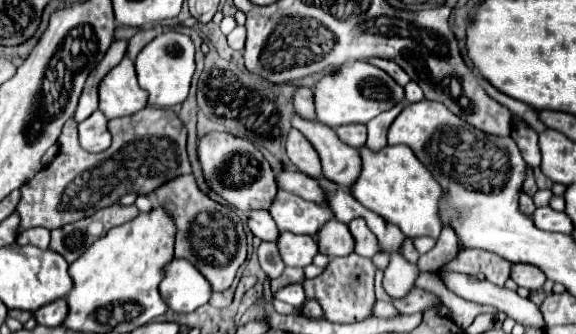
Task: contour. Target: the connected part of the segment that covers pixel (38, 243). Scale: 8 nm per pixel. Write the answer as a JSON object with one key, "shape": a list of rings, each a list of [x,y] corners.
{"shape":[[[35,227],[35,229],[23,231],[17,237],[17,243],[19,245],[35,245],[35,247],[41,247],[41,249],[47,249],[49,247],[49,241],[51,241],[51,235],[43,227]]]}

